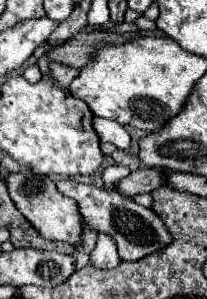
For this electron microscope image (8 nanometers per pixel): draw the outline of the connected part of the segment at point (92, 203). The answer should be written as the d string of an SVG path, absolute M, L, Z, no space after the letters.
M61 179L55 185L63 195L67 195L79 203L79 211L81 211L85 223L93 225L99 233L107 233L115 239L115 243L119 247L119 257L123 261L139 261L173 243L169 229L165 227L165 223L159 219L159 215L153 209L145 209L145 207L137 205L133 199L127 199L113 189L107 191L107 189L97 189L91 185L87 185L87 189L79 189L79 185L71 179Z

